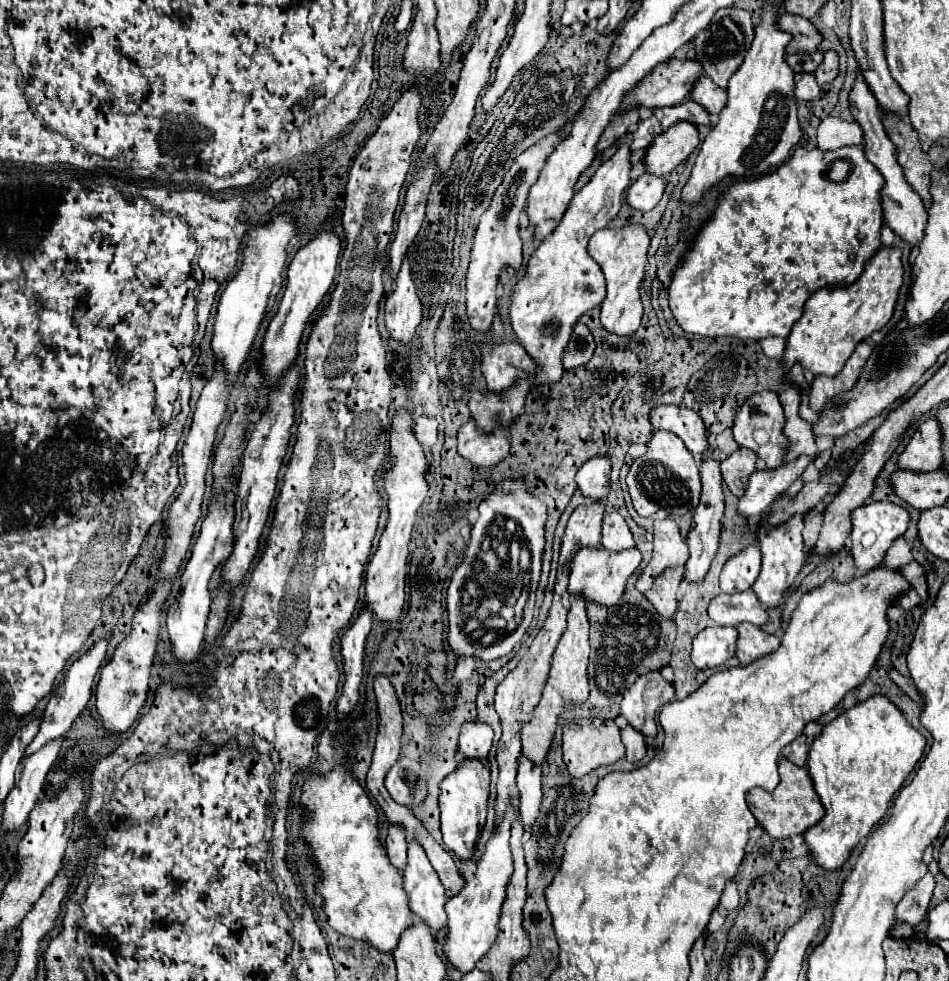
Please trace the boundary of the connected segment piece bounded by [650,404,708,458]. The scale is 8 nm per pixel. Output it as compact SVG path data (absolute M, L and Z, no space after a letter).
M658 404L650 410L650 422L654 430L668 430L678 434L686 448L700 458L706 450L706 428L698 414L694 414L690 408L684 406L672 406L672 404Z

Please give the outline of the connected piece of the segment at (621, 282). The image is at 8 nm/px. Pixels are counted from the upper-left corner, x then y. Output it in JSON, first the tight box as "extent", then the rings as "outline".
{"extent":[588,224,650,336],"outline":[[[630,224],[626,228],[604,228],[590,238],[588,254],[600,266],[608,284],[608,294],[600,306],[600,322],[612,334],[630,336],[640,326],[642,320],[640,282],[646,270],[648,246],[650,246],[650,234],[640,224]]]}

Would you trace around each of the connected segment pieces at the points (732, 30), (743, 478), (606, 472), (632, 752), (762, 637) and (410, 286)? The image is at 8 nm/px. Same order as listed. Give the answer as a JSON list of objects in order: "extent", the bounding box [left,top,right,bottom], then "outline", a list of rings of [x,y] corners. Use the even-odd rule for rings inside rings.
[{"extent":[694,8,754,88],"outline":[[[722,8],[722,10],[718,10],[714,14],[712,22],[708,24],[708,28],[704,28],[694,38],[696,60],[702,64],[704,74],[710,76],[714,84],[718,84],[720,88],[726,88],[728,78],[742,64],[746,52],[750,50],[752,40],[754,40],[754,24],[752,24],[750,12],[740,10],[740,8]]]},{"extent":[722,448,756,498],"outline":[[[740,448],[722,462],[722,478],[734,496],[740,498],[746,492],[748,478],[756,470],[756,458],[752,450]]]},{"extent":[576,456,610,500],"outline":[[[594,456],[582,464],[576,474],[578,488],[586,500],[606,500],[610,490],[610,456]]]},{"extent":[620,726,646,762],"outline":[[[626,726],[620,730],[622,734],[622,742],[626,746],[626,760],[628,762],[640,762],[646,754],[646,742],[644,742],[644,736],[634,730],[632,726]]]},{"extent":[736,624,780,666],"outline":[[[738,624],[738,642],[736,642],[736,658],[742,666],[748,666],[756,658],[774,652],[780,646],[780,638],[774,634],[766,634],[754,624]]]},{"extent":[384,258,422,346],"outline":[[[404,258],[402,268],[398,272],[398,280],[394,280],[394,290],[386,298],[384,318],[390,336],[410,346],[410,342],[416,336],[416,328],[422,322],[422,304],[416,286],[410,278],[408,258]]]}]

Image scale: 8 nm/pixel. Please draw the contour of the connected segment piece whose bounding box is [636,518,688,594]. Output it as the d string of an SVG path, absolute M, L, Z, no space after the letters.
M672 518L654 520L654 548L650 562L640 570L636 588L646 594L654 582L654 576L668 566L684 566L686 564L686 542L680 536L678 524Z

